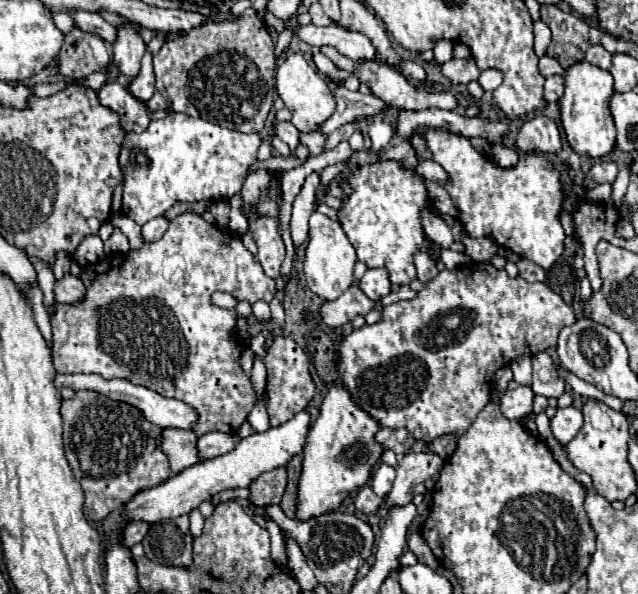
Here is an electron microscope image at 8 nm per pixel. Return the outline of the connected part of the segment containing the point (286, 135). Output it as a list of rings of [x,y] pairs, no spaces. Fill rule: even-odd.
[[[289,121],[275,123],[275,137],[279,137],[281,141],[285,141],[291,149],[295,149],[297,143],[299,143],[299,131]]]

